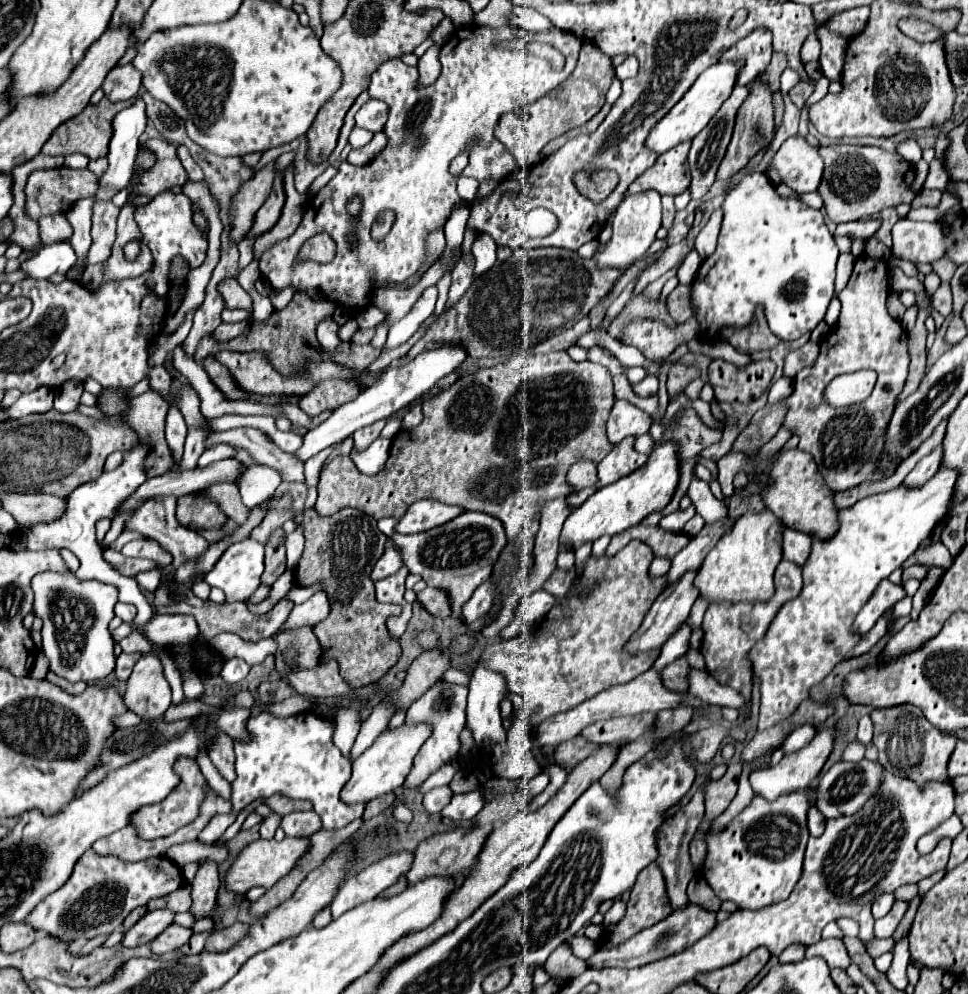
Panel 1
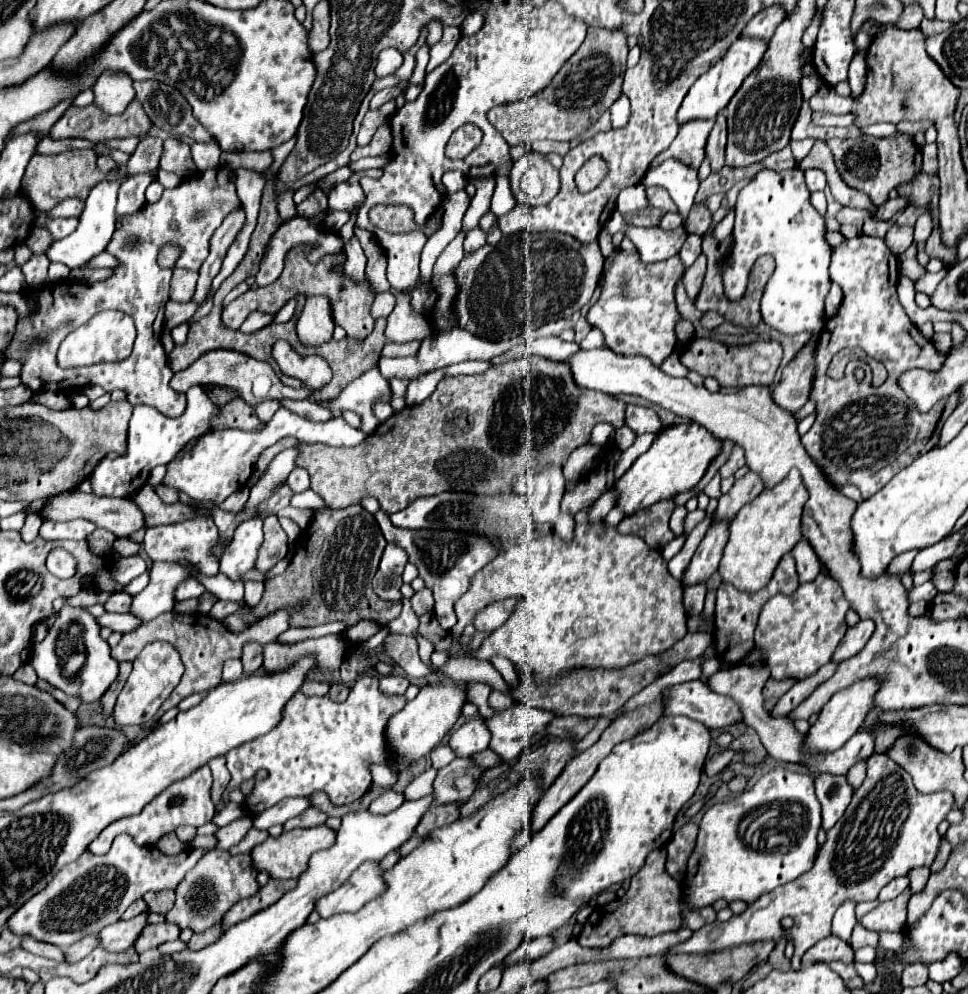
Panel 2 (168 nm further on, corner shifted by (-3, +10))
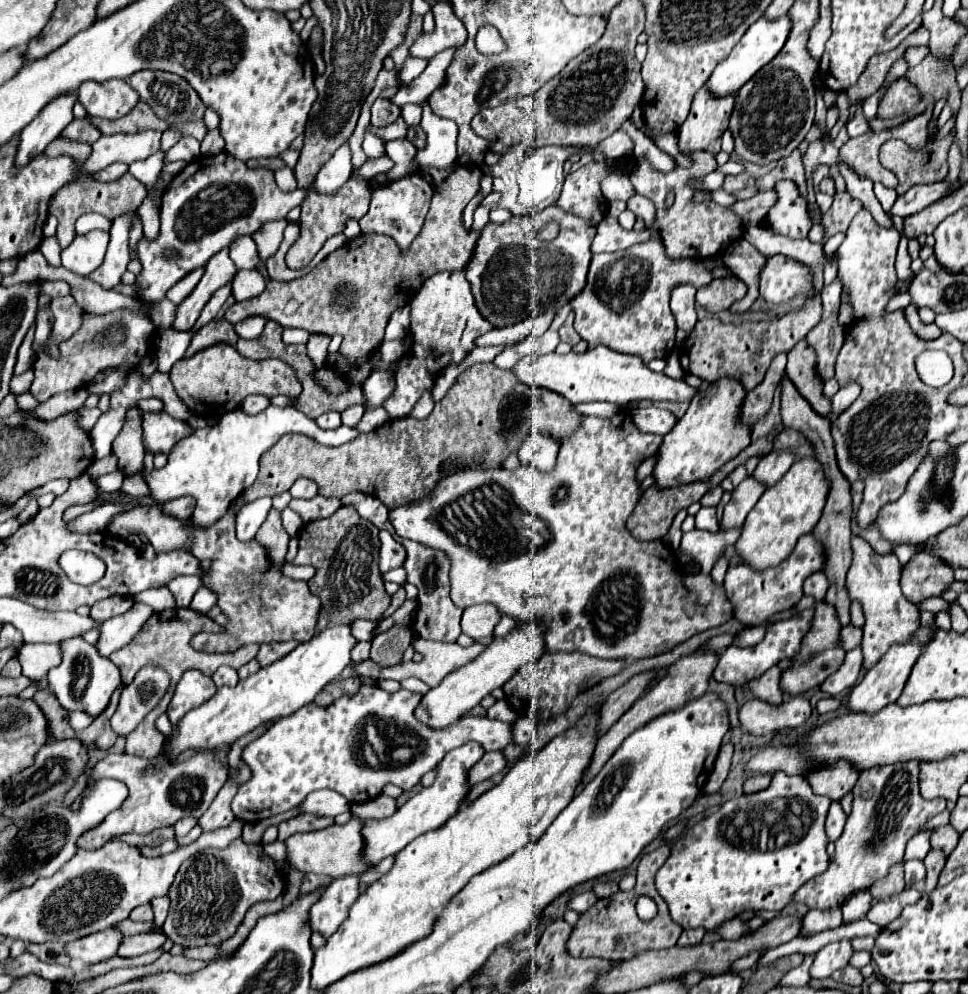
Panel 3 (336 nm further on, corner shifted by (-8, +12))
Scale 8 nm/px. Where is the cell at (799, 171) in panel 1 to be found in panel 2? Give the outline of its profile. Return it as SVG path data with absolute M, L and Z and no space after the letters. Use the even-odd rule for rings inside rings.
M807 169L805 181L807 181L807 187L811 191L823 191L827 187L827 179L825 179L825 173L821 169Z

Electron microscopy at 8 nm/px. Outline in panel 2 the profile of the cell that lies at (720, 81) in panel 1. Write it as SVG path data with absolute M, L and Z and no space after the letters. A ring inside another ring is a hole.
M739 37L727 49L725 57L721 57L721 61L717 61L707 73L703 73L693 83L685 101L681 103L681 109L677 111L677 123L685 125L685 123L695 121L695 119L715 119L717 113L721 113L725 109L725 105L733 97L733 93L741 87L743 79L757 67L757 63L761 61L761 57L765 53L765 47L767 47L767 43L761 41L761 39L743 39L743 37Z

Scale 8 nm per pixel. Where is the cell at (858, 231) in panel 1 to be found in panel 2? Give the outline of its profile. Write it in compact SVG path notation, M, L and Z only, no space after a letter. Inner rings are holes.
M905 197L889 199L889 201L885 201L881 207L877 207L873 219L875 219L875 221L889 221L889 219L891 219L899 209L903 209L903 207L907 207L907 199L905 199Z

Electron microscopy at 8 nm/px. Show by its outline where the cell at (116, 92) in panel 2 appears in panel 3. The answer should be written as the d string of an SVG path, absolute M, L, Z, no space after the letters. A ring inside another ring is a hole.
M110 79L106 83L82 83L82 87L78 87L78 101L88 117L114 121L138 103L138 93L126 81Z

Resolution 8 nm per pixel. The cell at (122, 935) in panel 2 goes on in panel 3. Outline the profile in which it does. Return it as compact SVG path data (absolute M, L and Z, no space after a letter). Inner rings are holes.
M110 927L106 931L86 935L78 941L66 943L64 949L66 949L66 955L70 959L80 959L82 963L92 965L92 963L100 963L100 961L114 957L120 941L122 941L122 935Z

